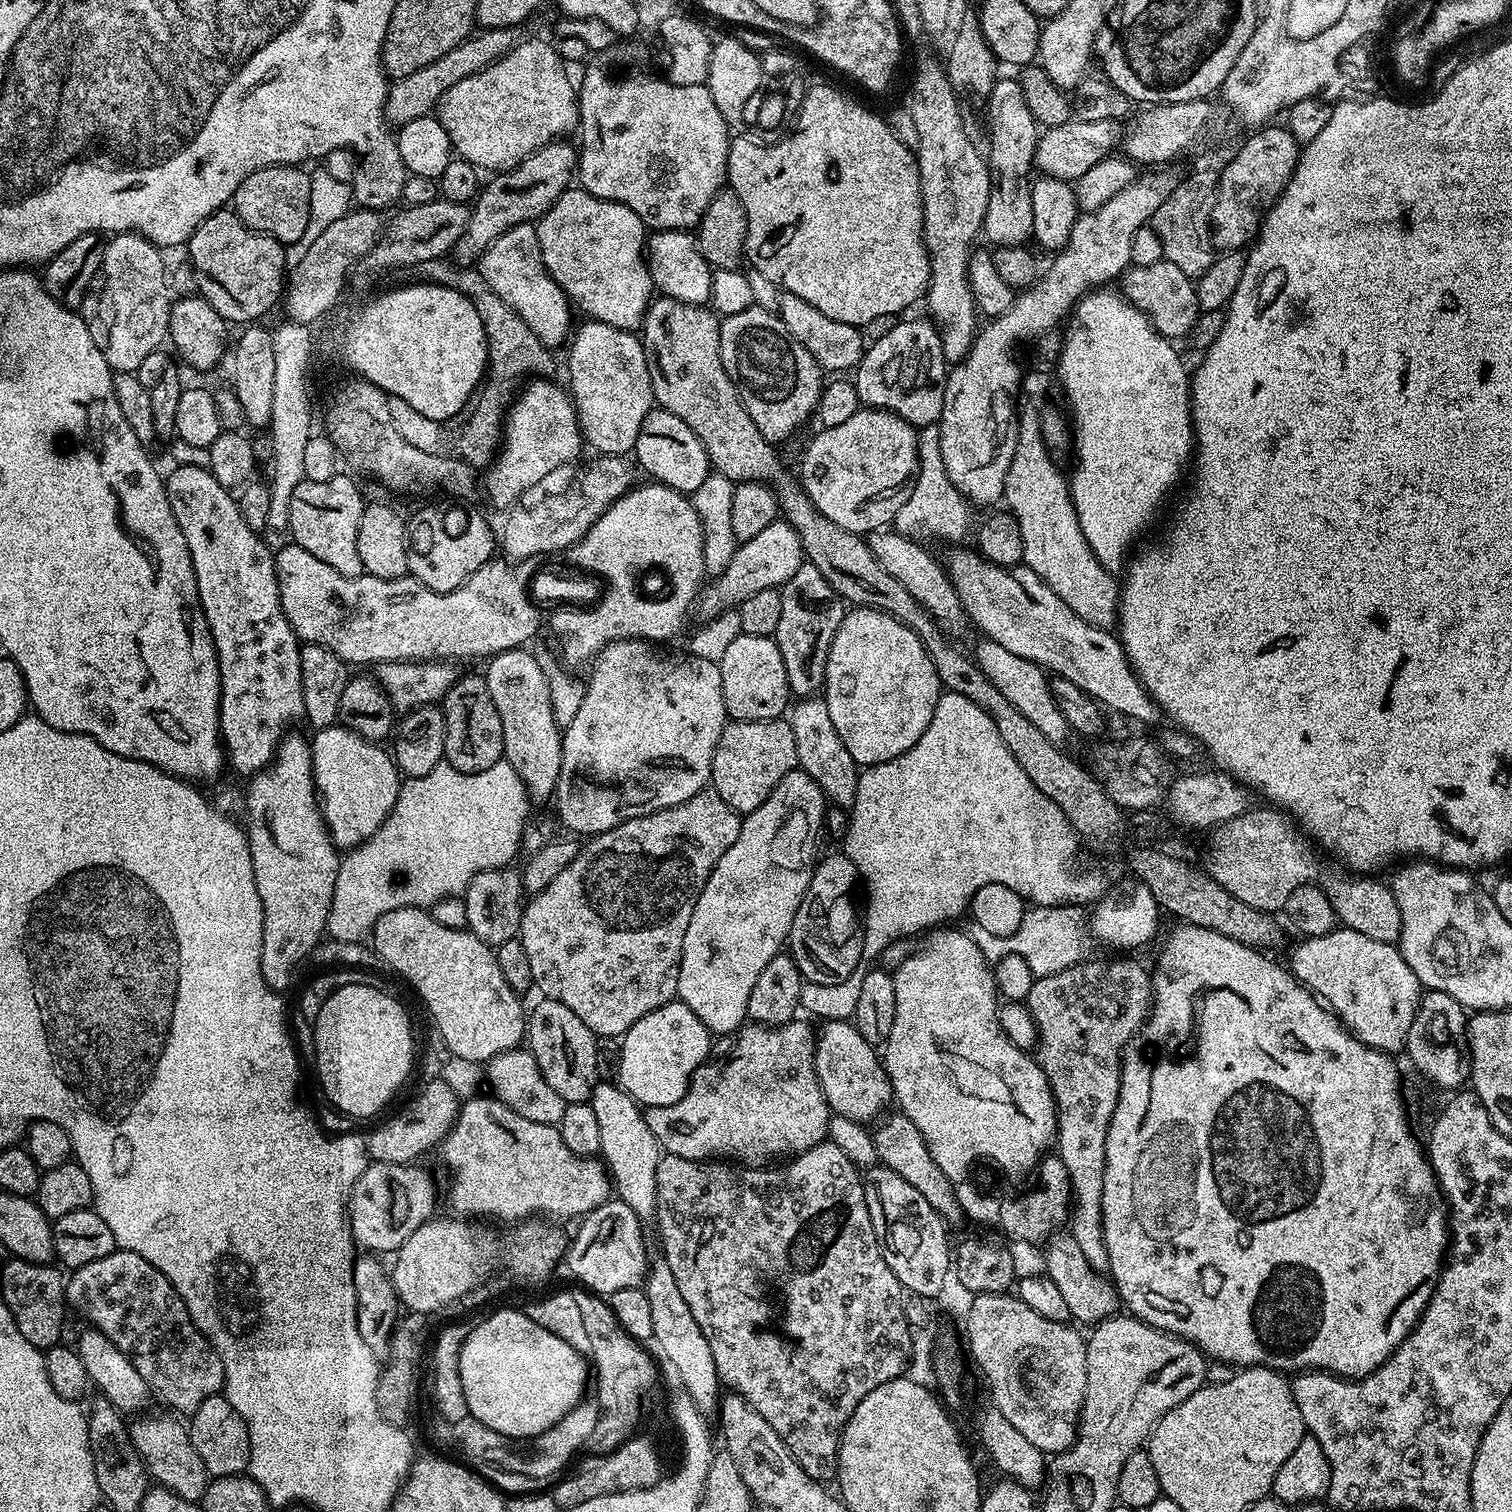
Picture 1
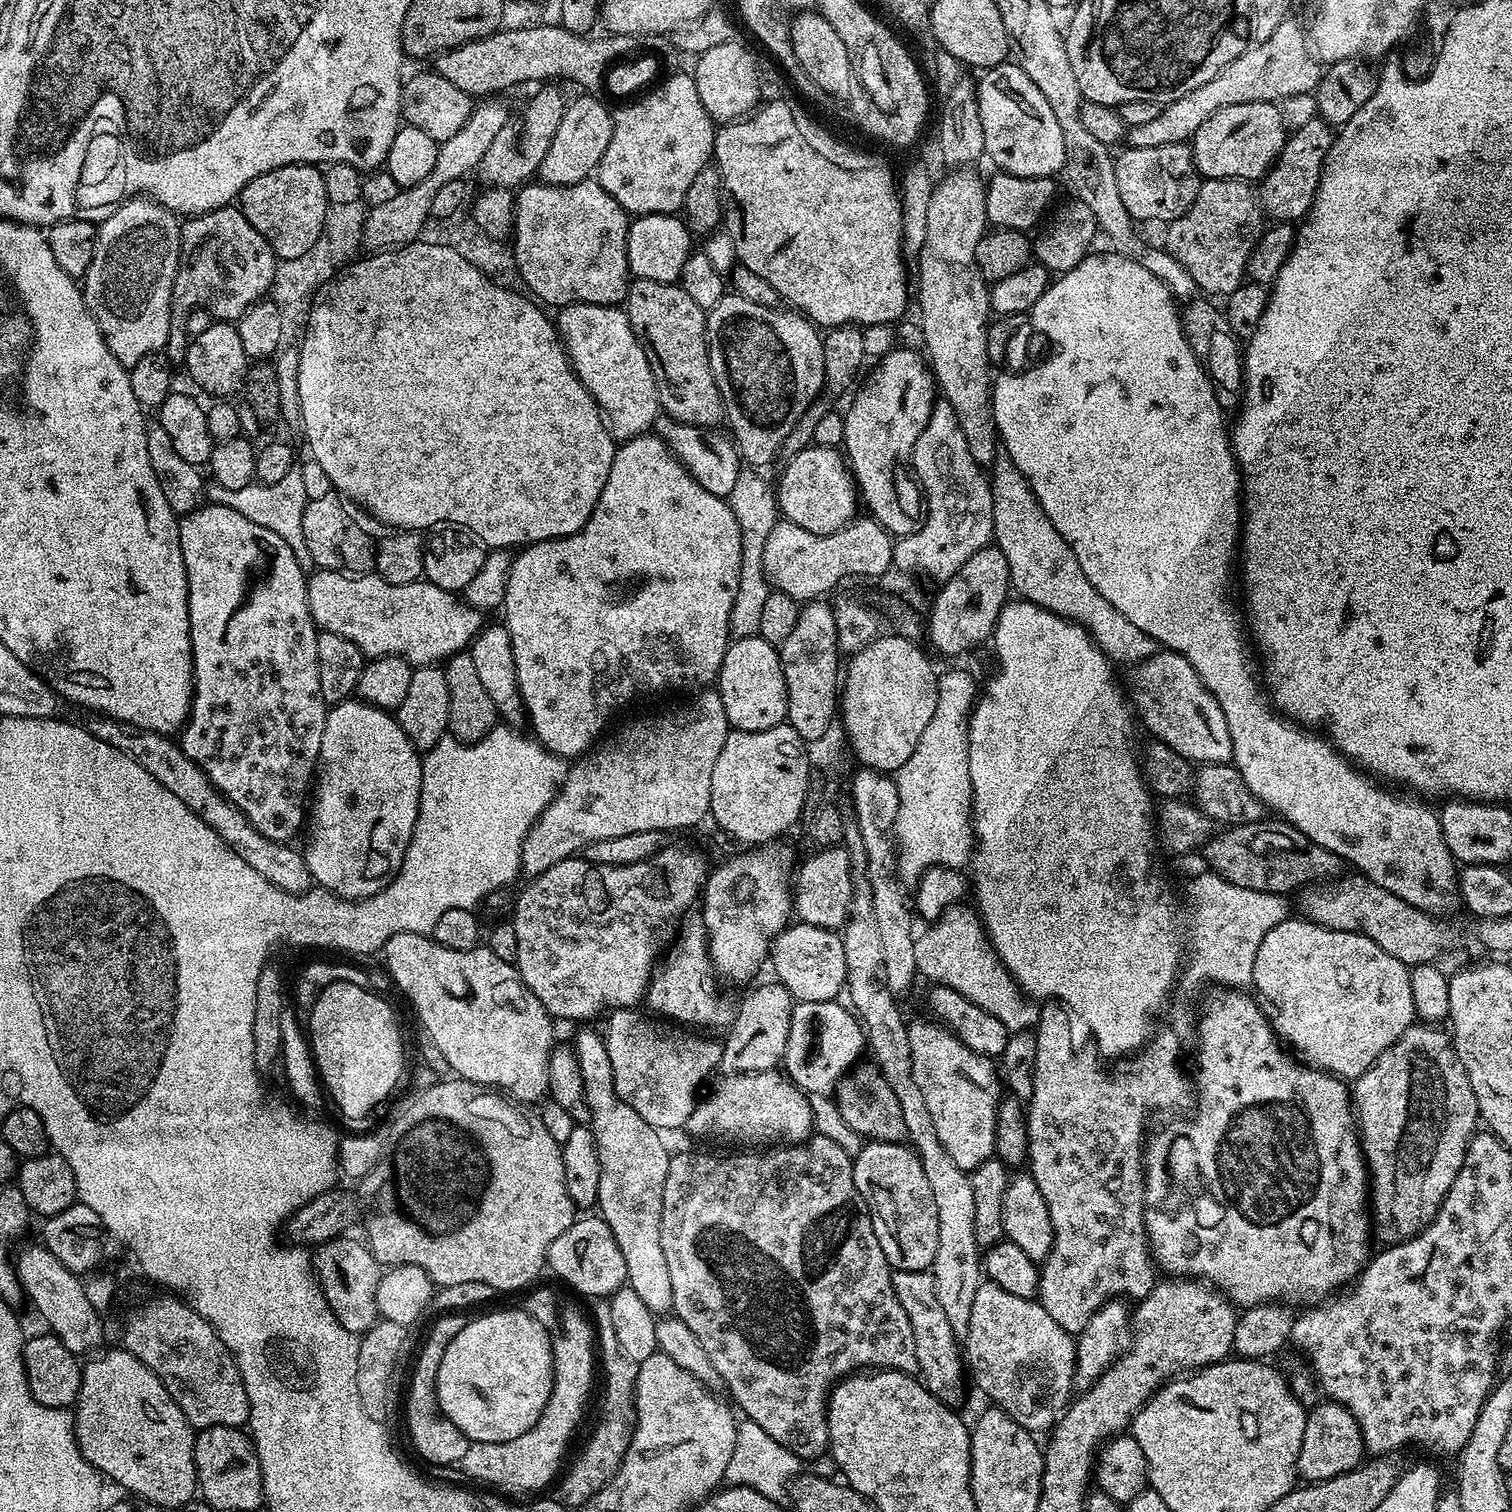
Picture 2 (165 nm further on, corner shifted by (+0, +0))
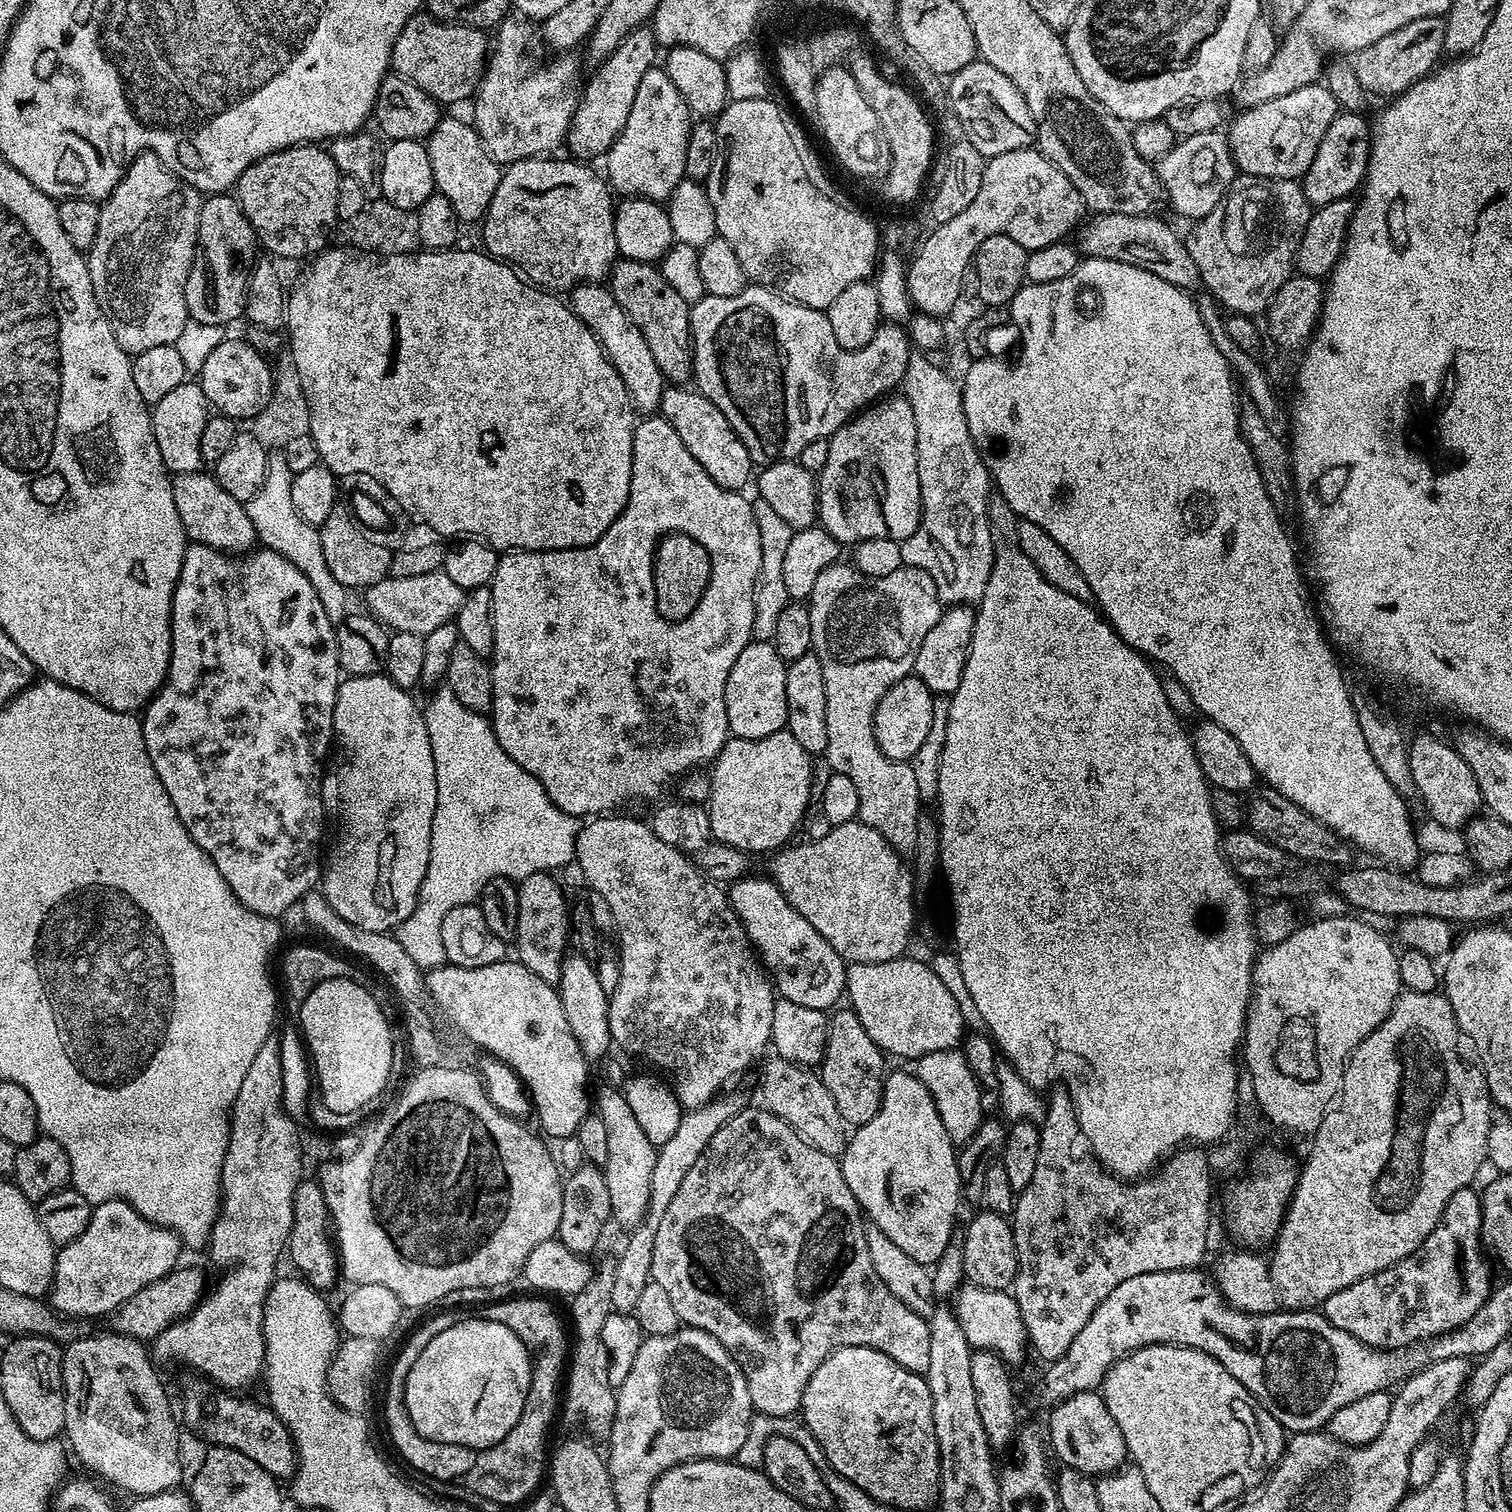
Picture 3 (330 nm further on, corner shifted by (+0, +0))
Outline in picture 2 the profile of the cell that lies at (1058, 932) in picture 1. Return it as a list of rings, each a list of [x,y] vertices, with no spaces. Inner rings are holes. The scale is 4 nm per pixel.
[[[963,903],[945,908],[940,917],[931,921],[924,933],[916,936],[914,962],[917,973],[933,985],[941,984],[950,990],[958,990],[974,1006],[986,1010],[1008,1028],[1009,1033],[1031,1029],[1038,1019],[1038,1008],[1020,991],[1012,975],[1004,969],[1003,962],[993,950],[988,933],[980,923],[980,917]]]

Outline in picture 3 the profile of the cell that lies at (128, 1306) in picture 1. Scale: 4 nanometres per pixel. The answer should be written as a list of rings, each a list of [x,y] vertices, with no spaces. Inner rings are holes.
[[[192,1378],[188,1385],[184,1388],[184,1416],[182,1412],[182,1420],[188,1423],[188,1428],[192,1432],[197,1432],[204,1440],[209,1440],[207,1443],[209,1445],[218,1447],[218,1448],[233,1448],[238,1450],[238,1454],[246,1454],[246,1458],[252,1459],[253,1462],[258,1462],[258,1466],[262,1466],[262,1470],[269,1472],[271,1476],[275,1476],[277,1481],[284,1482],[289,1478],[295,1476],[296,1474],[296,1443],[292,1440],[291,1434],[288,1433],[288,1427],[280,1421],[275,1414],[273,1414],[272,1409],[268,1407],[267,1403],[261,1402],[260,1404],[256,1400],[247,1400],[247,1395],[244,1394],[233,1394],[231,1391],[225,1390],[212,1383],[211,1380],[207,1378]]]

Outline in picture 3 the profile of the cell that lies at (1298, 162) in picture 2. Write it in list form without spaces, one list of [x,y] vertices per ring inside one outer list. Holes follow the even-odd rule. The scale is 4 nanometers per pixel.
[[[1341,111],[1330,122],[1330,130],[1326,130],[1326,138],[1322,138],[1318,154],[1314,154],[1314,162],[1310,162],[1310,170],[1302,178],[1305,196],[1312,206],[1321,208],[1330,202],[1349,199],[1351,192],[1363,185],[1372,149],[1372,130],[1364,118],[1358,112]]]

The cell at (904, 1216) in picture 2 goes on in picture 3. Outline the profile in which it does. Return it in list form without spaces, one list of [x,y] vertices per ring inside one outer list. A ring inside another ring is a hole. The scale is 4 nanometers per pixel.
[[[889,1071],[884,1077],[884,1097],[880,1103],[878,1114],[874,1114],[874,1118],[870,1118],[870,1122],[859,1125],[849,1135],[848,1145],[843,1156],[839,1157],[839,1162],[842,1178],[846,1178],[846,1186],[850,1186],[850,1194],[854,1194],[854,1198],[860,1203],[861,1209],[866,1213],[867,1219],[871,1223],[876,1224],[878,1230],[882,1230],[882,1234],[886,1234],[886,1238],[894,1241],[904,1253],[910,1254],[910,1258],[914,1258],[914,1262],[922,1262],[932,1266],[935,1265],[938,1258],[942,1258],[946,1246],[953,1243],[954,1236],[952,1236],[952,1231],[956,1228],[956,1211],[959,1210],[960,1204],[962,1205],[962,1187],[957,1155],[957,1145],[953,1144],[950,1134],[946,1134],[946,1126],[942,1126],[942,1118],[938,1118],[938,1106],[934,1106],[934,1098],[930,1094],[930,1090],[926,1090],[926,1086],[916,1076],[915,1071]]]

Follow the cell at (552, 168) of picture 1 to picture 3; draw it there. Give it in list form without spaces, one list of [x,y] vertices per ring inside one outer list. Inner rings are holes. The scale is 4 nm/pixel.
[[[641,26],[626,37],[621,44],[604,60],[595,65],[596,73],[588,80],[588,85],[582,88],[582,97],[579,99],[576,113],[572,116],[572,124],[568,128],[566,148],[571,155],[580,162],[592,162],[595,156],[603,157],[612,149],[612,143],[622,134],[626,126],[626,118],[630,118],[630,109],[634,107],[634,94],[638,94],[638,86],[650,70],[657,63],[656,50],[658,43],[651,27]]]

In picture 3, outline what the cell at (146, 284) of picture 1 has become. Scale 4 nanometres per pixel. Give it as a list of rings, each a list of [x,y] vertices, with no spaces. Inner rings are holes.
[[[142,152],[133,160],[130,167],[125,170],[124,176],[118,182],[115,190],[108,195],[107,200],[100,204],[98,238],[94,238],[94,246],[88,249],[86,259],[90,270],[90,282],[94,286],[94,294],[98,298],[101,310],[106,314],[106,318],[114,330],[114,338],[122,346],[124,352],[135,354],[142,350],[150,350],[154,346],[175,344],[183,327],[190,322],[188,307],[186,306],[186,278],[192,273],[192,265],[198,255],[201,203],[202,194],[198,189],[190,186],[185,180],[179,180],[152,152]]]

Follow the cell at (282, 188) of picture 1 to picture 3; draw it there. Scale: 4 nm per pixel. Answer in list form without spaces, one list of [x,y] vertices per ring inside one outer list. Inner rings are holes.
[[[319,143],[296,144],[286,150],[278,150],[274,154],[266,154],[258,162],[251,164],[236,179],[234,195],[240,203],[244,216],[256,231],[256,239],[273,257],[281,256],[284,260],[300,260],[311,258],[329,247],[328,235],[337,227],[336,211],[338,210],[338,182],[341,178],[338,166],[334,162],[331,151]]]

